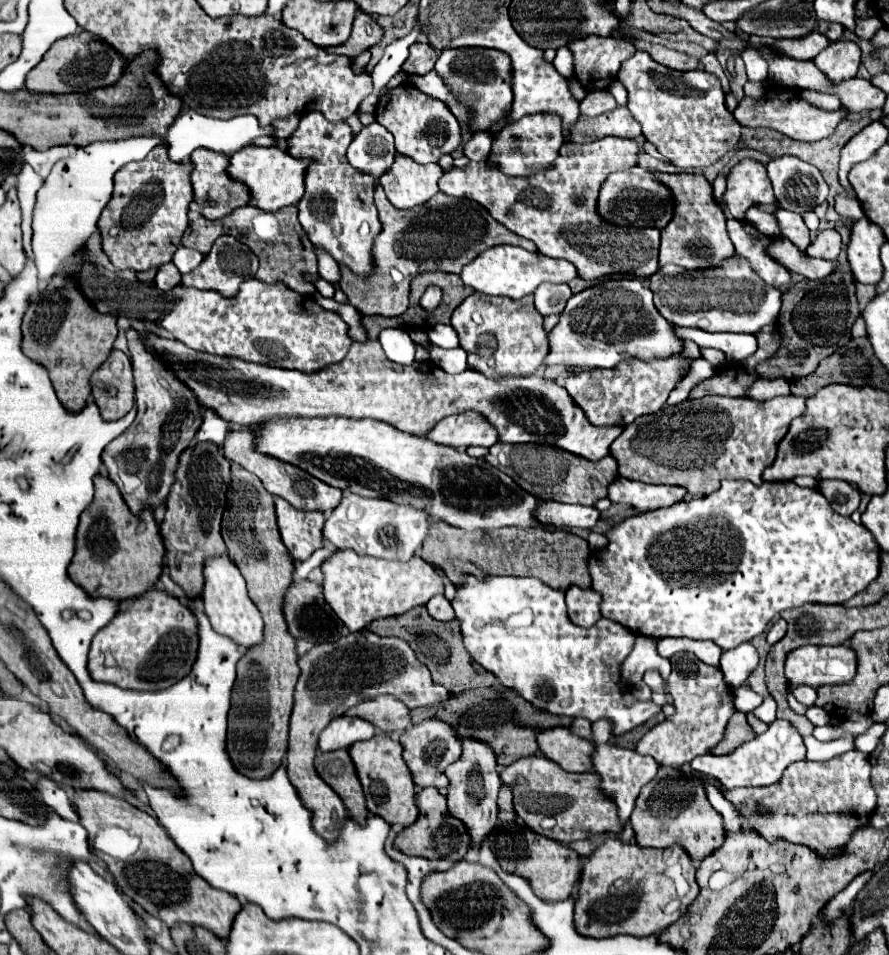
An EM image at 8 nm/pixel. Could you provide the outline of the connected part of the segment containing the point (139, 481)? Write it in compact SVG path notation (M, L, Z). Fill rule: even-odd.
M128 330L126 336L134 366L138 416L128 432L104 448L102 462L108 470L108 478L118 486L130 512L140 518L144 510L156 510L158 506L166 504L170 486L176 480L174 474L178 468L178 458L192 444L200 428L200 404L196 404L196 396L192 396L184 384L172 380L172 376L160 368L160 360L156 360L156 356L144 348L144 332ZM126 482L136 482L132 494L128 494Z

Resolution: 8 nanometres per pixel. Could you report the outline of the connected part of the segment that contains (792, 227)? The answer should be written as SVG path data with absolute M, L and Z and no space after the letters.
M776 210L776 218L782 228L782 236L792 240L792 244L796 244L800 250L806 250L806 246L810 244L810 232L802 216L786 212L786 210Z

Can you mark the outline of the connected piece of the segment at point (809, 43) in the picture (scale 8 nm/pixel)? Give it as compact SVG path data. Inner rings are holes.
M812 32L800 40L776 40L770 48L772 54L790 56L794 60L814 60L820 50L828 46L828 38L820 36L818 32Z

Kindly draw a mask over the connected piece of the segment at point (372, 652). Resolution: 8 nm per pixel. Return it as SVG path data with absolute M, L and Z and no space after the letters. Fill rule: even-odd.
M354 632L334 644L316 644L310 652L298 658L298 666L300 678L294 690L294 708L290 716L290 750L286 772L302 804L312 812L314 832L332 844L340 834L348 812L340 796L314 770L318 734L322 728L332 718L342 716L344 710L380 694L390 694L408 708L418 708L446 700L448 690L432 682L428 668L416 660L416 654L404 640L382 638L372 632Z

